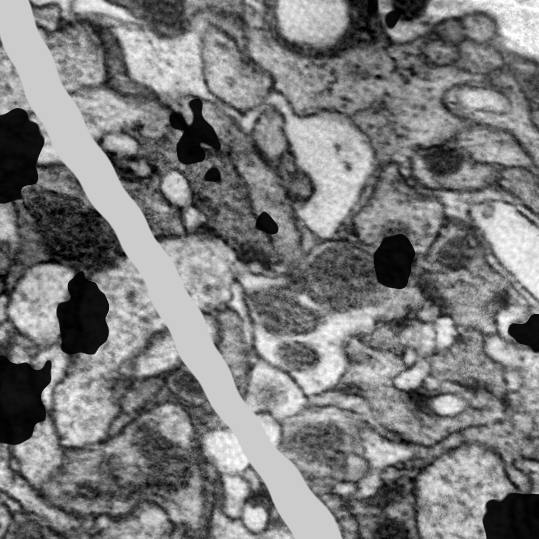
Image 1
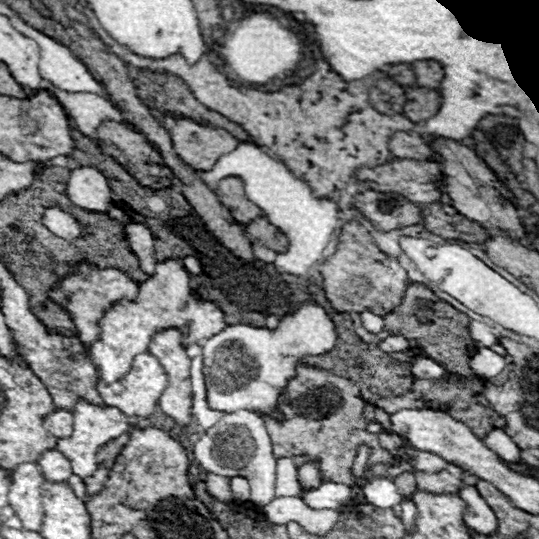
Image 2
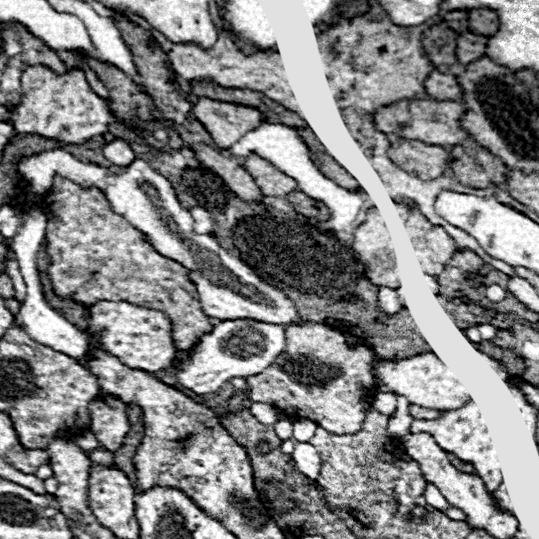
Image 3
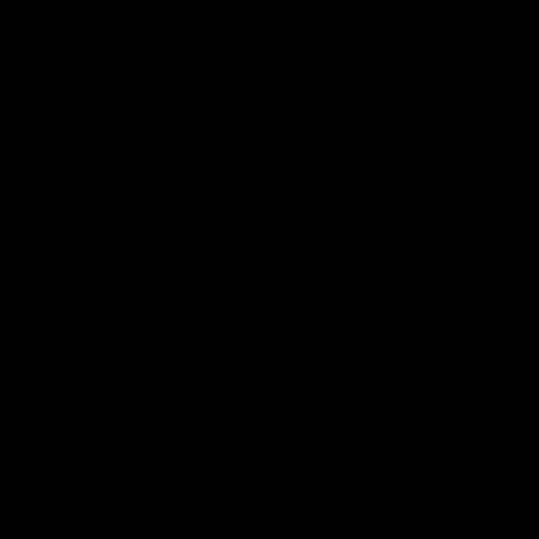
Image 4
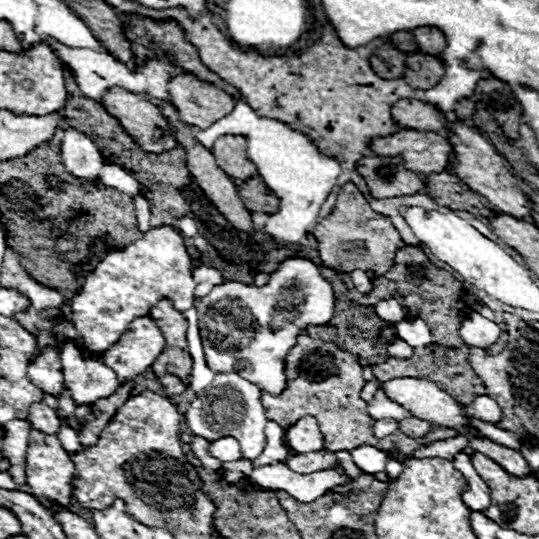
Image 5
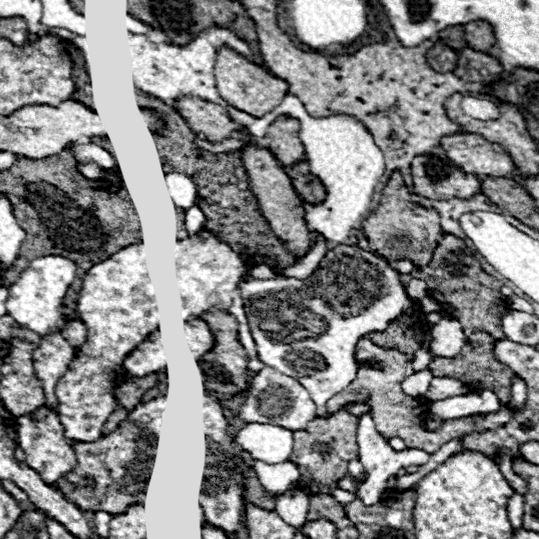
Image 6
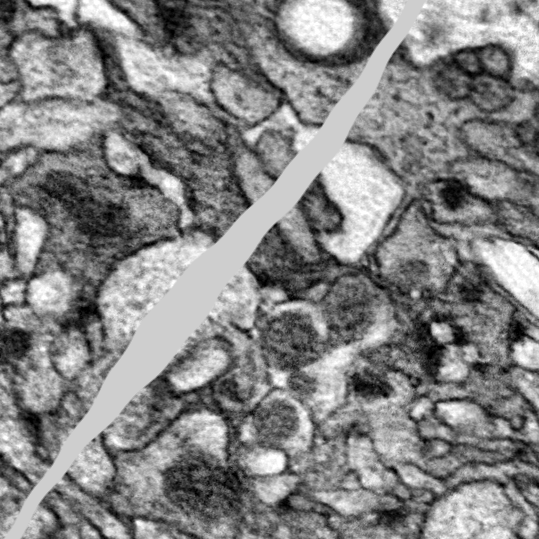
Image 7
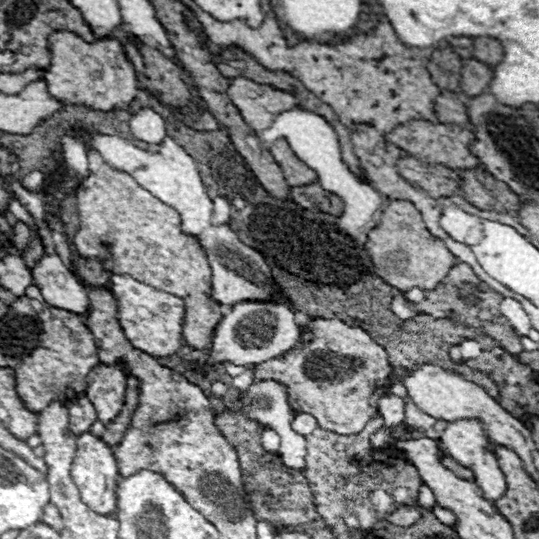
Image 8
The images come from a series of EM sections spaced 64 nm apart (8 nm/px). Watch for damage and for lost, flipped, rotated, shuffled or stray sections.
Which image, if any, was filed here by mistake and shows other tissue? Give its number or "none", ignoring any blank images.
none

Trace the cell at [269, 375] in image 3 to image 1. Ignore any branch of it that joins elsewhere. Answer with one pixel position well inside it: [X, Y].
[372, 373]

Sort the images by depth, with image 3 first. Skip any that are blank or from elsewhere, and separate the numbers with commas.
3, 8, 2, 5, 7, 6, 1

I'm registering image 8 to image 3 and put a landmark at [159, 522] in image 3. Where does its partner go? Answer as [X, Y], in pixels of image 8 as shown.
[137, 503]

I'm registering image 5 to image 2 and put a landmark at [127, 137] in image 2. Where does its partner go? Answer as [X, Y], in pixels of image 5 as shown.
[125, 97]

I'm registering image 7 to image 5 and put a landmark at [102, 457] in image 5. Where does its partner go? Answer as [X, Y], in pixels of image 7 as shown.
[146, 463]

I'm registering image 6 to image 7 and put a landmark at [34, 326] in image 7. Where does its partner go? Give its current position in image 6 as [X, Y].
[17, 334]

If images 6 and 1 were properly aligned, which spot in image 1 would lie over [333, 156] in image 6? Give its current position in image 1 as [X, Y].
[319, 154]

